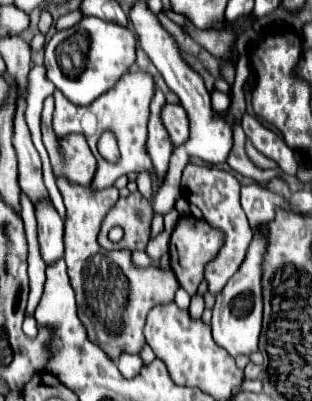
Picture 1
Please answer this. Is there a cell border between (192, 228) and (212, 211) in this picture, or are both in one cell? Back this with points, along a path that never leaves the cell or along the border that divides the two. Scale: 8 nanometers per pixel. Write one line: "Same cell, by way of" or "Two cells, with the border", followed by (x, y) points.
Two cells, with the border (203, 218), (205, 218), (209, 225), (224, 232), (225, 238), (222, 249), (218, 250), (218, 255), (206, 266), (204, 279)

